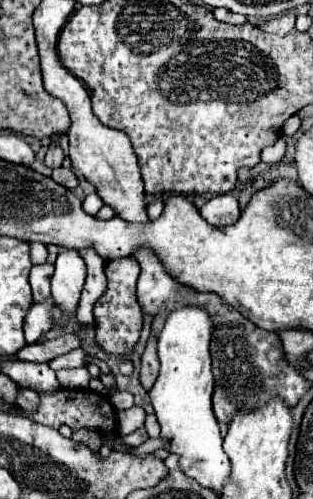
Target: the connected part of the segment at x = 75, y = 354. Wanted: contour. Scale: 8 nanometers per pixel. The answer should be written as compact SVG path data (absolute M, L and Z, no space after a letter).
M73 349L65 355L61 355L59 359L53 359L49 363L49 367L53 371L59 371L59 369L67 369L67 367L83 367L83 361L85 361L85 353L81 349Z

